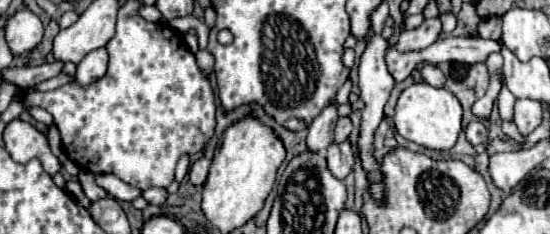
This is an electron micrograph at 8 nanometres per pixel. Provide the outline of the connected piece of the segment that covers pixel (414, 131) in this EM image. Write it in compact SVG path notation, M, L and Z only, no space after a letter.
M420 81L402 91L398 105L396 105L394 127L396 127L396 133L402 135L404 139L410 139L428 149L446 151L446 149L454 147L454 143L462 131L462 105L452 91L436 89L436 87L430 87L428 83Z

